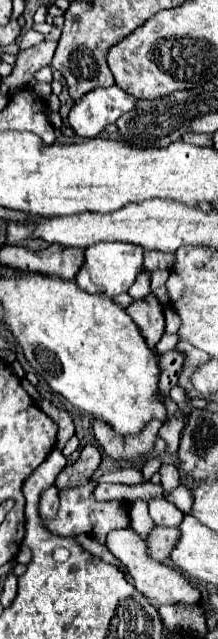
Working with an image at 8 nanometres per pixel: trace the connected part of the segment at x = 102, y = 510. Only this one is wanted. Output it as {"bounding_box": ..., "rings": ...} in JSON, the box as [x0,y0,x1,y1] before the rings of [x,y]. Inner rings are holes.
{"bounding_box":[42,482,130,546],"rings":[[[92,482],[80,484],[80,486],[68,486],[62,488],[60,494],[60,508],[58,514],[54,518],[42,518],[42,526],[46,530],[50,530],[52,534],[58,536],[78,536],[78,534],[86,534],[92,540],[100,542],[102,546],[106,546],[106,536],[112,530],[118,528],[130,528],[130,516],[128,516],[128,502],[124,500],[108,500],[108,502],[100,502],[94,498],[94,486]]]}

